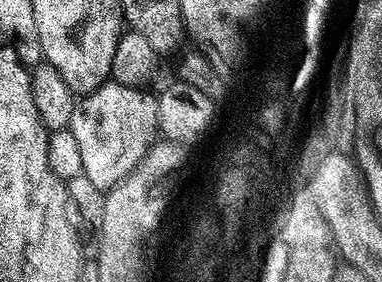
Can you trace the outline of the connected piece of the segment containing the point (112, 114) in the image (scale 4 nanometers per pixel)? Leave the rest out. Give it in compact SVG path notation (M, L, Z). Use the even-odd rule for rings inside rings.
M104 82L76 103L69 127L81 153L83 175L101 190L121 183L147 153L157 136L155 96L133 84Z

